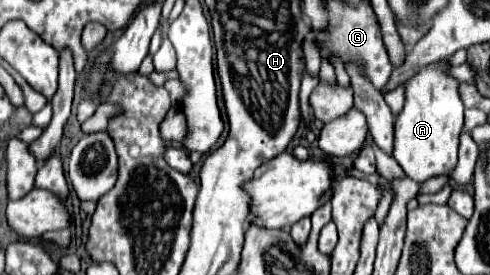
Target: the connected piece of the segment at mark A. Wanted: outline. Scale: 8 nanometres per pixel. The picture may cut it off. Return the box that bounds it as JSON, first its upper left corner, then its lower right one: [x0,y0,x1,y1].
[393,63,463,183]

